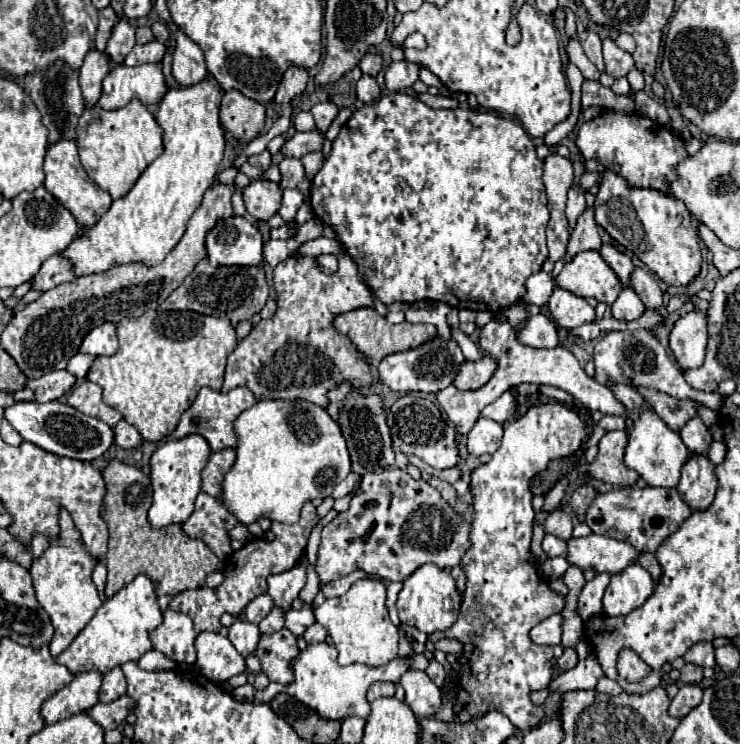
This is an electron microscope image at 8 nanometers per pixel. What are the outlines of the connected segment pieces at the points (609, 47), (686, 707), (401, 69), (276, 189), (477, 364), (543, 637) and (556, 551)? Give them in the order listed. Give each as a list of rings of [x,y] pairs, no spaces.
[[[605,37],[603,39],[603,57],[605,57],[605,69],[609,75],[617,77],[625,77],[631,67],[633,67],[633,57],[631,53],[623,51],[621,47],[617,47],[615,39]]]
[[[683,685],[675,699],[671,701],[669,713],[673,717],[685,717],[689,711],[693,711],[703,699],[703,689],[699,685]]]
[[[397,61],[391,63],[385,71],[385,85],[391,93],[409,91],[417,79],[419,79],[419,67],[415,63]]]
[[[267,179],[251,181],[243,189],[245,207],[257,221],[267,221],[269,217],[273,217],[281,207],[281,199],[283,199],[283,189]]]
[[[483,357],[479,361],[463,361],[459,365],[453,385],[461,391],[481,389],[489,381],[489,377],[493,375],[493,369],[497,369],[497,363],[489,357]]]
[[[560,613],[552,615],[531,629],[531,639],[537,645],[559,645],[563,633],[563,619]]]
[[[545,535],[543,539],[543,551],[547,553],[547,557],[557,557],[557,555],[565,555],[567,553],[567,541],[553,537],[553,535]]]

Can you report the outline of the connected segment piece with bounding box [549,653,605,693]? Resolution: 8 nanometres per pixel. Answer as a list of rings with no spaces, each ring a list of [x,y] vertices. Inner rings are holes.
[[[591,653],[587,659],[579,661],[577,667],[561,673],[553,679],[553,685],[549,685],[549,691],[591,691],[597,687],[599,679],[605,677],[597,657]]]

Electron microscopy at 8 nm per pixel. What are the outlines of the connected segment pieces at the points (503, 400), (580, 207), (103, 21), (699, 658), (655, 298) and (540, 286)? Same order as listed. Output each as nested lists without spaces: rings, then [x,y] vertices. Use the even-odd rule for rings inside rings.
[[[505,391],[497,401],[493,401],[491,405],[487,405],[487,407],[481,411],[481,415],[483,415],[483,417],[489,417],[489,419],[493,419],[493,421],[497,421],[497,423],[505,423],[507,419],[513,417],[515,409],[517,409],[517,401],[515,401],[513,393],[511,393],[511,391]]]
[[[579,185],[571,187],[571,189],[569,189],[569,199],[567,199],[567,211],[565,211],[571,227],[575,225],[577,217],[579,217],[585,209],[587,209],[587,205],[585,205],[585,191],[583,191]]]
[[[105,7],[99,11],[99,27],[97,27],[97,35],[95,35],[95,47],[105,51],[105,45],[107,45],[107,39],[111,35],[111,29],[113,25],[117,23],[117,15],[111,7]]]
[[[697,643],[685,655],[685,663],[695,663],[699,667],[715,667],[715,647],[711,643]]]
[[[635,269],[631,273],[631,287],[637,291],[637,295],[641,297],[647,309],[657,309],[663,305],[663,299],[661,299],[663,291],[659,287],[659,281],[651,273],[643,269]]]
[[[545,271],[529,277],[529,281],[525,285],[527,285],[525,301],[531,303],[531,305],[539,305],[539,307],[543,307],[549,301],[549,297],[553,293],[553,287],[555,287],[551,275],[547,275]]]

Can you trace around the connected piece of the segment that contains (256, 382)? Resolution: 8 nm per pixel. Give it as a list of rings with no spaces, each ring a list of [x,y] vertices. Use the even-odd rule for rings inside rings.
[[[295,253],[273,269],[273,287],[277,291],[277,311],[271,319],[259,321],[229,355],[221,393],[247,387],[257,401],[305,399],[327,407],[327,393],[343,383],[361,391],[375,381],[365,355],[333,327],[337,315],[373,305],[371,293],[361,283],[357,265],[349,255],[343,253],[337,273],[327,275],[321,271],[317,257]]]

